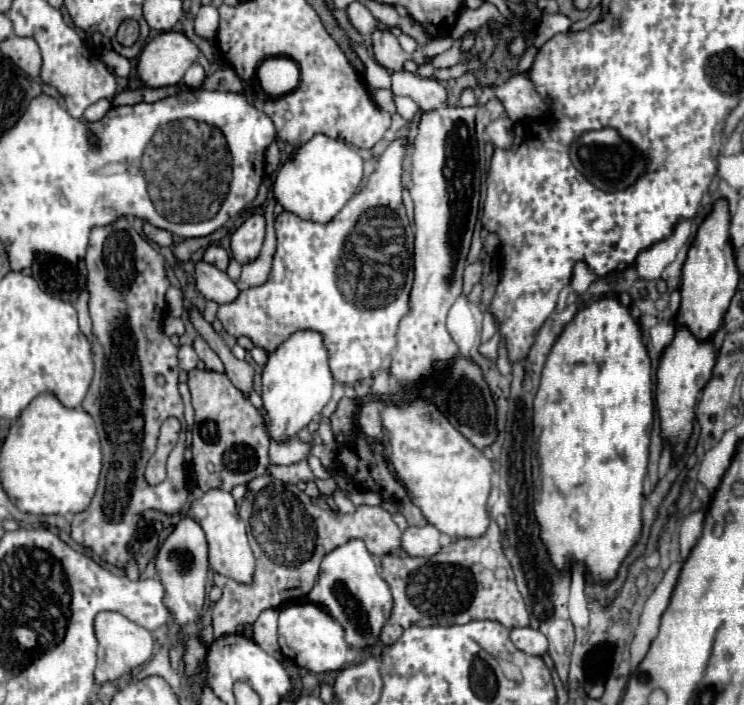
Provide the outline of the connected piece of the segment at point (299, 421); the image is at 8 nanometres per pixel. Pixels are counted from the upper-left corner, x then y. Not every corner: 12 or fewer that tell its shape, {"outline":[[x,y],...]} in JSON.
{"outline":[[293,332],[263,368],[277,440],[331,400],[323,334]]}

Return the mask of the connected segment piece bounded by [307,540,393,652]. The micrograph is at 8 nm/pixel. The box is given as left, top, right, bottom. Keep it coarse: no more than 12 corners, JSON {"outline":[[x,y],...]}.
{"outline":[[361,540],[323,558],[307,598],[359,652],[393,608]]}

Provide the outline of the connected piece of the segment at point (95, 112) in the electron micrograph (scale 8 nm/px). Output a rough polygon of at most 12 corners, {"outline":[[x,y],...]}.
{"outline":[[99,100],[85,110],[85,120],[101,120],[109,108],[109,100]]}

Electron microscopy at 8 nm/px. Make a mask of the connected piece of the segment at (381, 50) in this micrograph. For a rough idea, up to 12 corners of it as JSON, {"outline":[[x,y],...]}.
{"outline":[[391,30],[373,32],[377,62],[403,72],[407,54]]}

